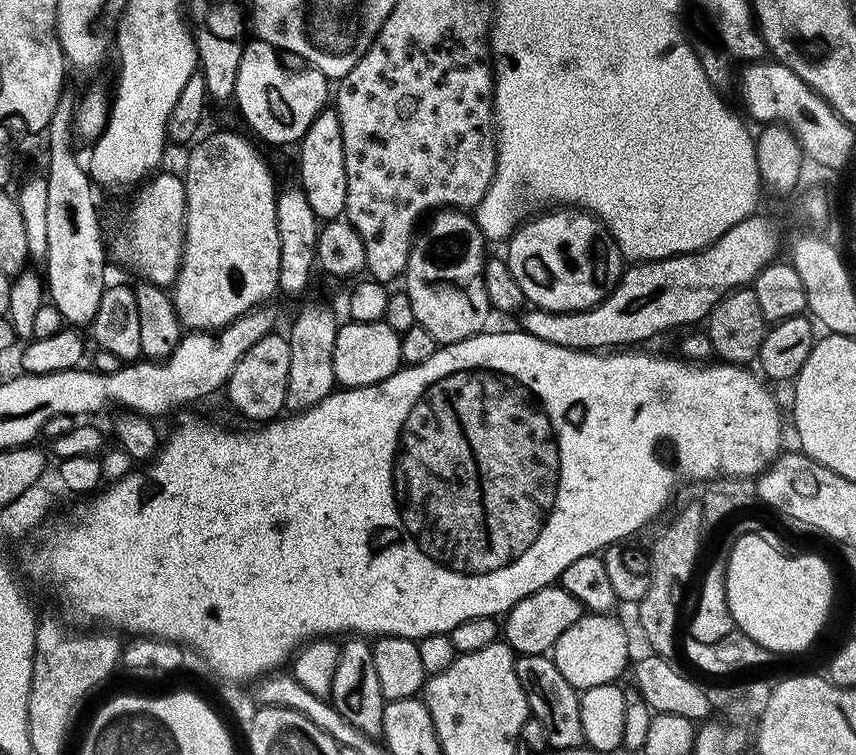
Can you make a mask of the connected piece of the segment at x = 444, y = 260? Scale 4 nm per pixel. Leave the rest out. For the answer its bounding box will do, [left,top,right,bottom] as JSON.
[402,208,490,346]

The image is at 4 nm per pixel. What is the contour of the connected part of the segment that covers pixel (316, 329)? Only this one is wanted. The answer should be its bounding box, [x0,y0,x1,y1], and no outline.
[285,304,338,414]

